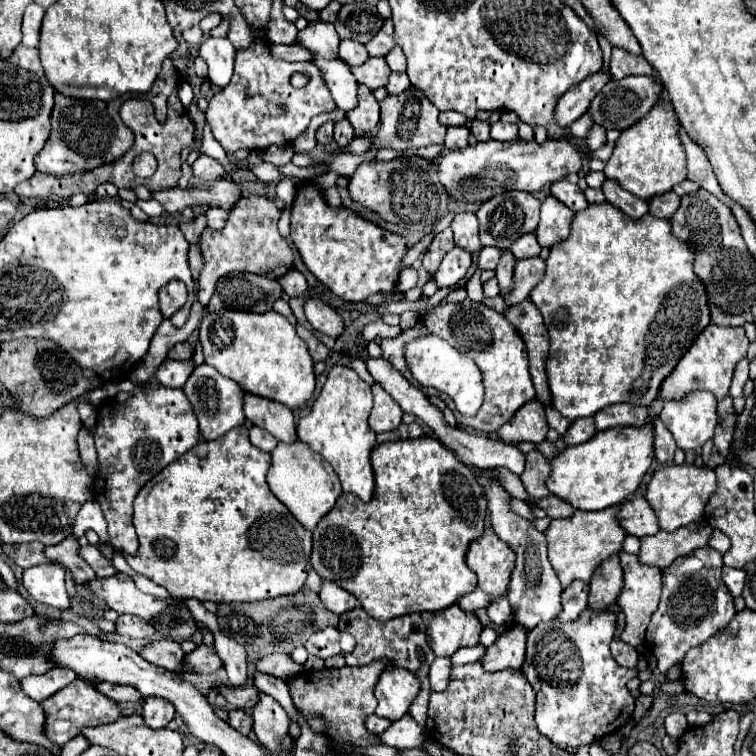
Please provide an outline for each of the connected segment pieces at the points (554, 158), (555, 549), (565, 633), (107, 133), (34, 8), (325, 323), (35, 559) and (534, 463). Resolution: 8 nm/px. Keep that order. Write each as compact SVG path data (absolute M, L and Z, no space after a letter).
M489 139L487 143L477 143L463 151L445 151L441 157L435 157L435 163L439 165L441 183L457 201L487 201L491 195L499 195L499 191L523 189L533 193L569 173L577 173L585 161L585 151L585 147L571 145L569 139L547 139L543 145L537 145L537 141L527 143L523 139L517 139L515 143Z
M621 505L607 507L603 511L575 511L567 519L555 519L545 531L549 543L549 561L561 581L567 587L571 581L589 581L595 569L613 553L621 553L627 531L617 523L617 511Z
M587 607L575 621L563 623L557 619L551 619L547 623L539 623L539 627L533 627L529 631L527 639L527 659L521 667L521 671L527 675L531 687L537 693L537 709L535 709L535 723L541 735L549 737L557 747L581 747L591 745L609 733L621 729L629 719L633 711L633 697L627 689L627 681L631 677L637 677L637 671L627 671L625 667L619 667L615 659L611 657L609 645L613 641L617 629L617 613L615 611L595 611Z
M55 93L51 115L53 129L49 141L35 157L37 171L47 175L75 175L121 159L135 141L133 131L119 117L123 101L125 97L115 97L111 101L87 101Z
M37 3L27 5L25 15L23 15L21 28L21 43L25 45L25 47L37 47L37 43L39 43L39 33L41 33L43 15L45 15L45 9L43 9L41 5L37 5Z
M311 297L305 303L305 315L307 315L307 321L313 325L313 329L323 333L323 335L337 339L345 331L345 323L343 323L341 315L321 299Z
M19 543L19 545L3 545L5 555L9 555L19 567L27 569L41 563L53 563L43 553L43 543Z
M533 449L531 453L527 453L527 463L525 463L521 481L531 497L541 499L541 497L549 495L549 491L545 487L549 473L551 473L551 463L539 449Z

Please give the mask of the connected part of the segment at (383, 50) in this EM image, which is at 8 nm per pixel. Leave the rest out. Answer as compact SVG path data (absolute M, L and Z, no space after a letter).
M387 19L379 35L375 35L375 39L371 39L371 43L367 43L365 47L369 57L385 57L393 45L395 45L393 22L392 19Z

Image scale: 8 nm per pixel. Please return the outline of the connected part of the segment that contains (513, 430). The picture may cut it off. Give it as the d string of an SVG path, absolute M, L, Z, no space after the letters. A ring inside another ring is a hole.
M531 399L503 427L499 427L497 433L505 443L513 443L513 441L541 443L545 441L547 431L549 425L547 425L545 407L541 405L541 401Z

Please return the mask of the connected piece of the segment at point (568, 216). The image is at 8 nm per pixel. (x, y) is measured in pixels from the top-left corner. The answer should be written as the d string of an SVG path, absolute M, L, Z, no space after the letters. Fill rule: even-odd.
M547 195L541 203L541 221L535 231L541 247L553 247L555 243L563 241L571 231L573 215L575 213L567 205L553 195Z

